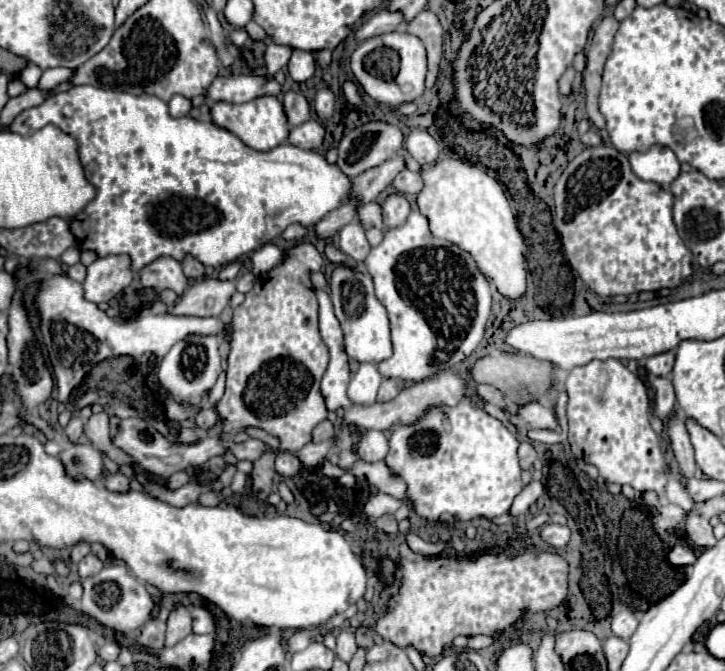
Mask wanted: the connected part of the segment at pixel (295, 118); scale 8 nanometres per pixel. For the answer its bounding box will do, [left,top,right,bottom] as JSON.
[281,91,311,125]

